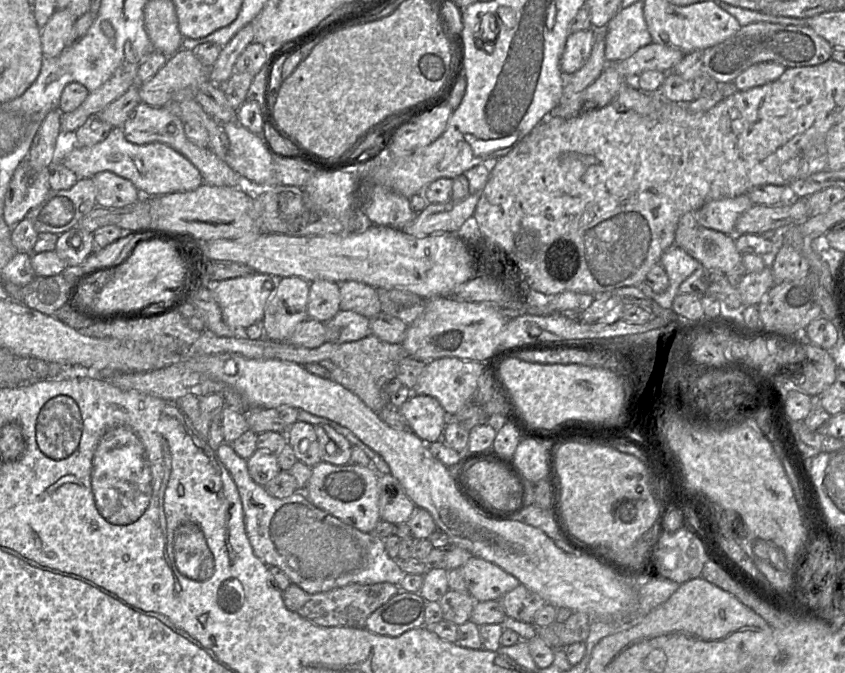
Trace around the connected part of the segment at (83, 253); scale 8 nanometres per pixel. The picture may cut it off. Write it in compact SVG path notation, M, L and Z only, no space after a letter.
M73 227L57 238L55 251L67 268L81 265L93 253L93 233Z

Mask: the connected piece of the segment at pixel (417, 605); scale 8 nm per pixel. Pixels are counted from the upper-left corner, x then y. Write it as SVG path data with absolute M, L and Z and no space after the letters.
M401 589L397 594L395 594L387 602L385 602L383 605L381 605L380 607L378 607L374 612L372 612L369 615L369 617L367 618L366 623L365 623L365 628L367 630L373 632L373 633L376 633L376 634L396 637L396 636L399 636L402 633L404 633L404 632L406 632L406 631L408 631L410 629L415 628L415 627L425 626L425 622L424 622L425 602L435 602L435 601L425 601L425 599L419 594L419 592L413 593L413 592L408 592L408 591L404 591L404 590Z

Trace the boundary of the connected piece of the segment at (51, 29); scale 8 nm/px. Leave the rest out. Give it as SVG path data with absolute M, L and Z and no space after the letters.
M68 8L57 9L41 29L41 44L43 55L57 57L70 44L70 35L76 22L76 17Z

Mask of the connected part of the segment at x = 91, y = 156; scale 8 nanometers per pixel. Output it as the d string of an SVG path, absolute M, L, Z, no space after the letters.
M113 127L107 138L90 147L75 147L62 160L79 178L92 178L99 172L109 171L130 180L145 196L161 196L175 192L189 192L197 189L204 181L198 169L182 154L160 142L134 144L129 142L122 127Z

